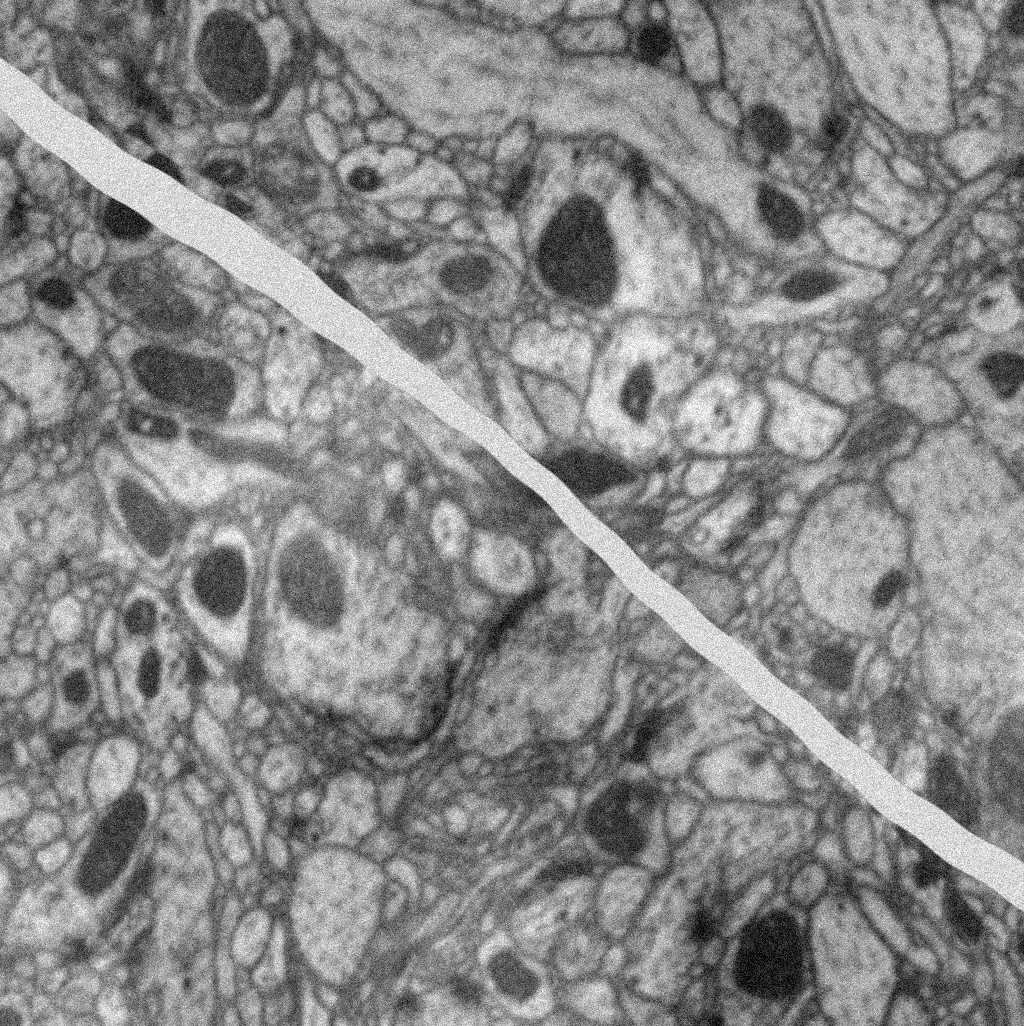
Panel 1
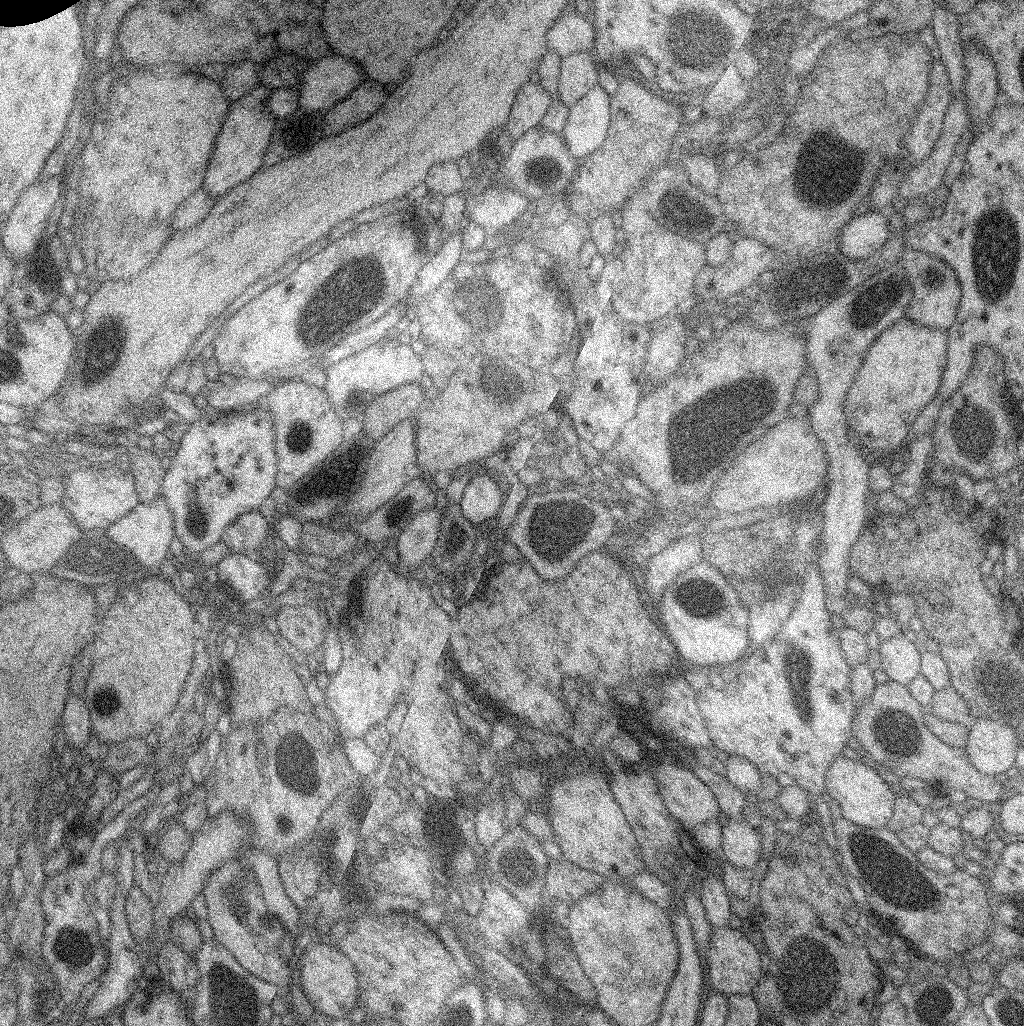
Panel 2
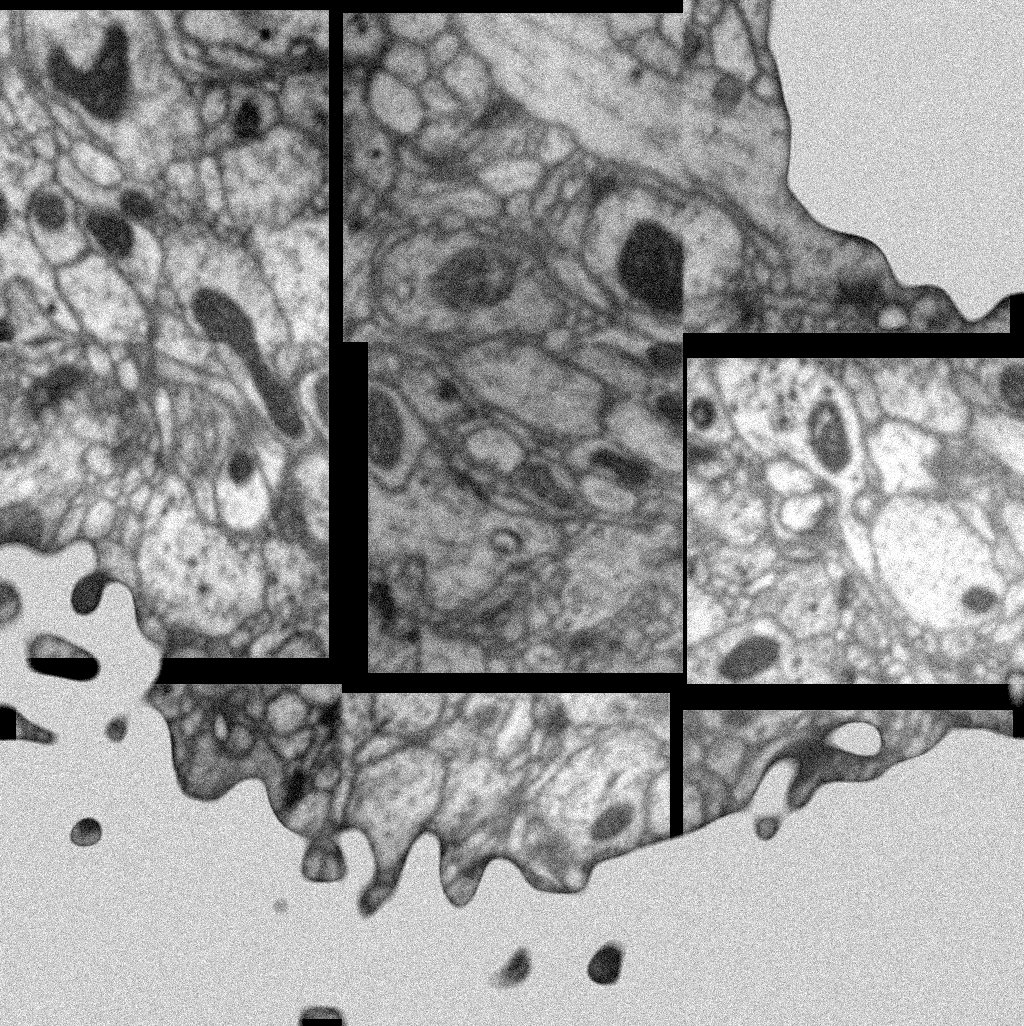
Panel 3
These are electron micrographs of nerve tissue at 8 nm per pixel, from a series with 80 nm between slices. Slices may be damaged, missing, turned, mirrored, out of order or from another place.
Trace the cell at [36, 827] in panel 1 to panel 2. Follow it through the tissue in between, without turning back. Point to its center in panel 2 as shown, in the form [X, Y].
[943, 840]

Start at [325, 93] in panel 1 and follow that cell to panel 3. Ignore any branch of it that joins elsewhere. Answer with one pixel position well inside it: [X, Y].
[405, 61]

